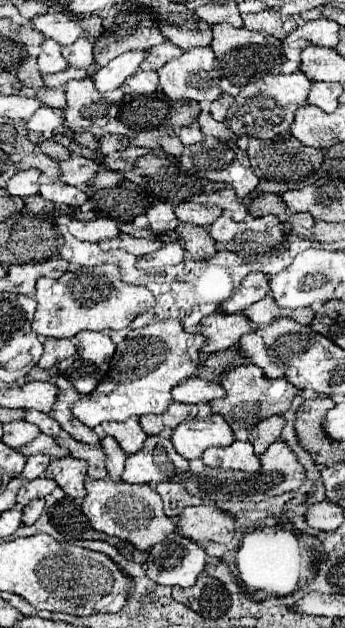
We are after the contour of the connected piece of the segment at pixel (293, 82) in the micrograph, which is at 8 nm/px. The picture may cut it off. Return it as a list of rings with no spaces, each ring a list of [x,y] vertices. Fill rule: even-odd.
[[[303,72],[293,74],[267,74],[255,82],[249,82],[239,96],[235,96],[233,106],[227,112],[227,126],[237,136],[257,136],[263,140],[271,140],[275,136],[289,134],[291,124],[295,120],[295,110],[307,102],[311,92],[311,80]]]

